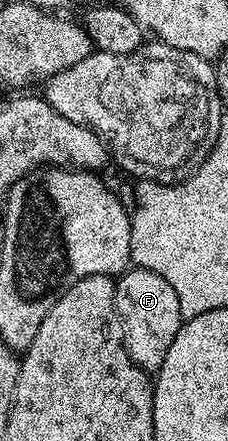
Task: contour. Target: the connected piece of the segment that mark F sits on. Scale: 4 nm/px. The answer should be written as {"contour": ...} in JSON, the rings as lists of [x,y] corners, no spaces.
{"contour":[[[126,269],[115,282],[115,308],[125,333],[125,347],[131,360],[146,372],[156,372],[167,357],[183,321],[175,288],[150,270]]]}

